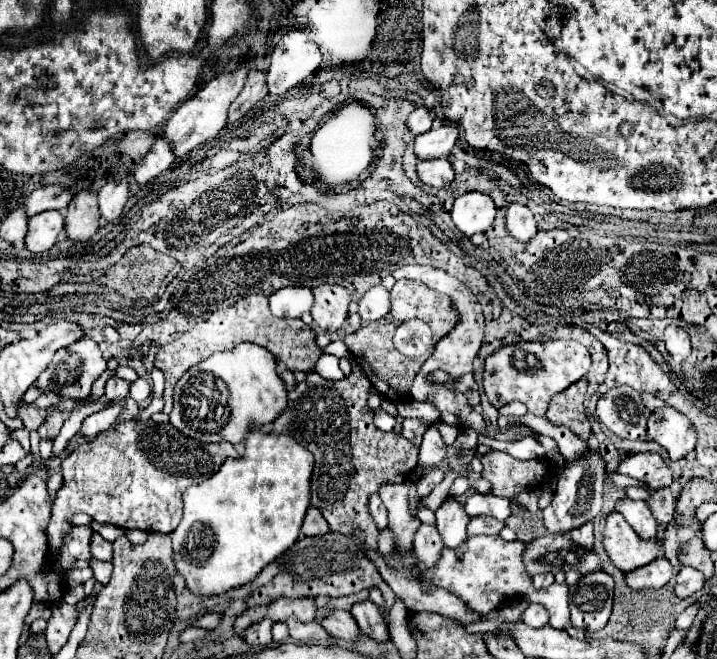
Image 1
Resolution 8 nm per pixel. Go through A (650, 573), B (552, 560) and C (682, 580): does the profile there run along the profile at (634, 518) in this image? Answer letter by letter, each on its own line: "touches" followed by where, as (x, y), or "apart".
A: apart
B: apart
C: apart

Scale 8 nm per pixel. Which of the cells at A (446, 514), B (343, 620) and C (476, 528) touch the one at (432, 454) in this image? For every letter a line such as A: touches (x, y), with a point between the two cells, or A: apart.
A: apart
B: apart
C: apart

